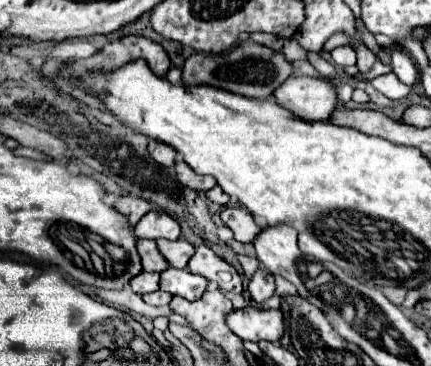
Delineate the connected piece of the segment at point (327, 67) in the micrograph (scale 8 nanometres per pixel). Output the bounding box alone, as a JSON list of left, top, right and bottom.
[308,52,336,77]

